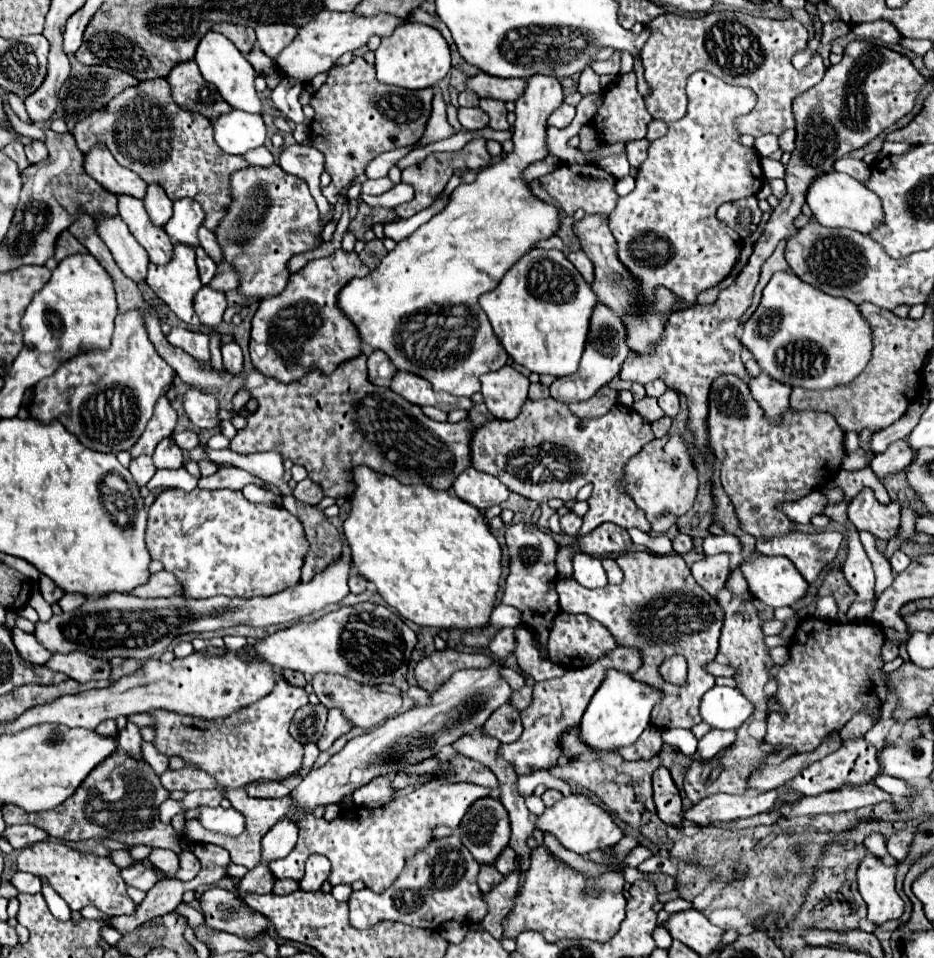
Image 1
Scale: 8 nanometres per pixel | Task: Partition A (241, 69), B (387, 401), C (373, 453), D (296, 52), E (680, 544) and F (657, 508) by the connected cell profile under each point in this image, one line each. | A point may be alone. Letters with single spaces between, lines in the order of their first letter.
A
B C
D
E
F

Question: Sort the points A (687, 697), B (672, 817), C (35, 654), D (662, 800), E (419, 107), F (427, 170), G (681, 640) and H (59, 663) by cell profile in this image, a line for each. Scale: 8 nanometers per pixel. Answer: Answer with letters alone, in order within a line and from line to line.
A G
B D
C
E
F
H

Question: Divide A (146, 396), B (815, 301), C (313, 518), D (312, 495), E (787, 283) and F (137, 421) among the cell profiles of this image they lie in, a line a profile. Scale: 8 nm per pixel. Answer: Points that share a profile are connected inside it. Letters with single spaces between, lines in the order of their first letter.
A F
B E
C
D

